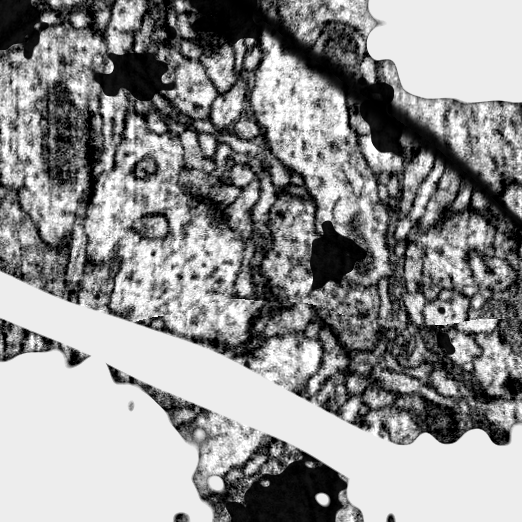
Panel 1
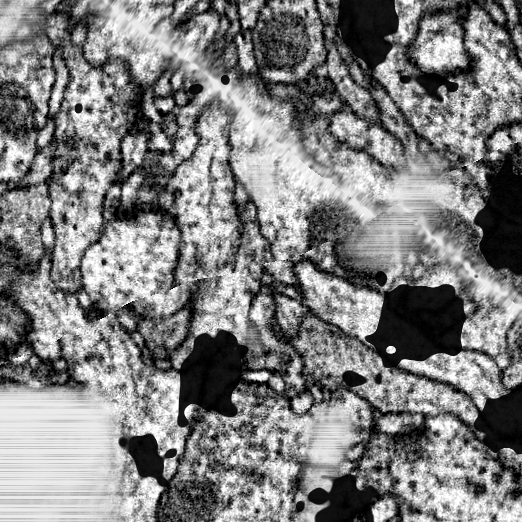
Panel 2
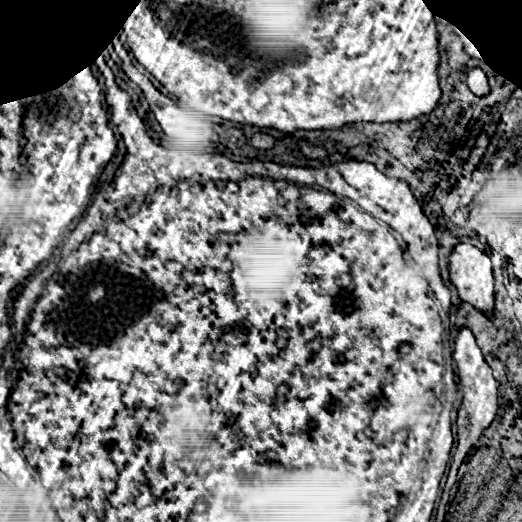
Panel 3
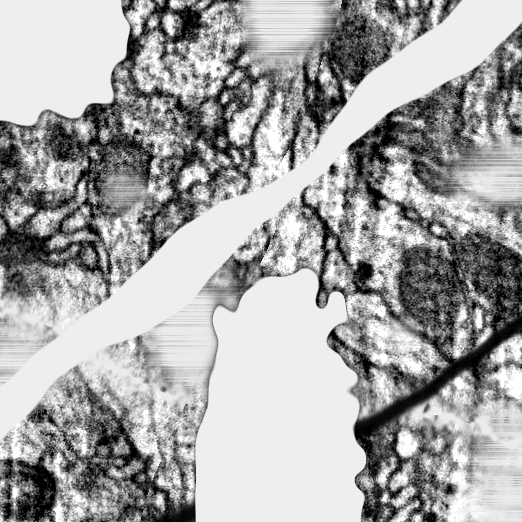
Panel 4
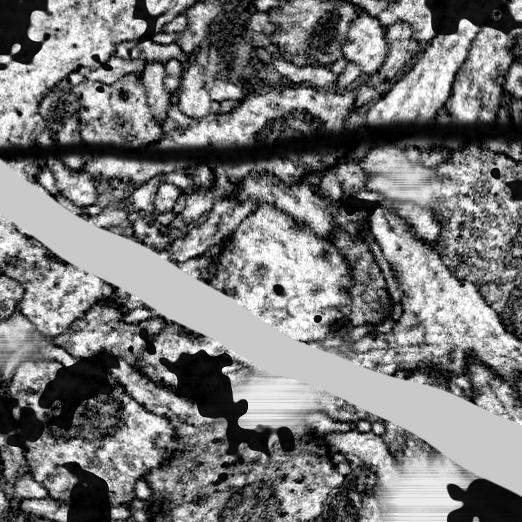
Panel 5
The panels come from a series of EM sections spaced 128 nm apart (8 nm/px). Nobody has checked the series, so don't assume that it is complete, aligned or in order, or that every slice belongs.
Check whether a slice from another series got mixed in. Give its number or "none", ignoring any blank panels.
3

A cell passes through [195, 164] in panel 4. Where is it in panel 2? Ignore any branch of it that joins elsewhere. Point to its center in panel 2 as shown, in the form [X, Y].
[160, 142]

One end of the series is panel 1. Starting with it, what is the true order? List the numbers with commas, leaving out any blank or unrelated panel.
1, 5, 2, 4

